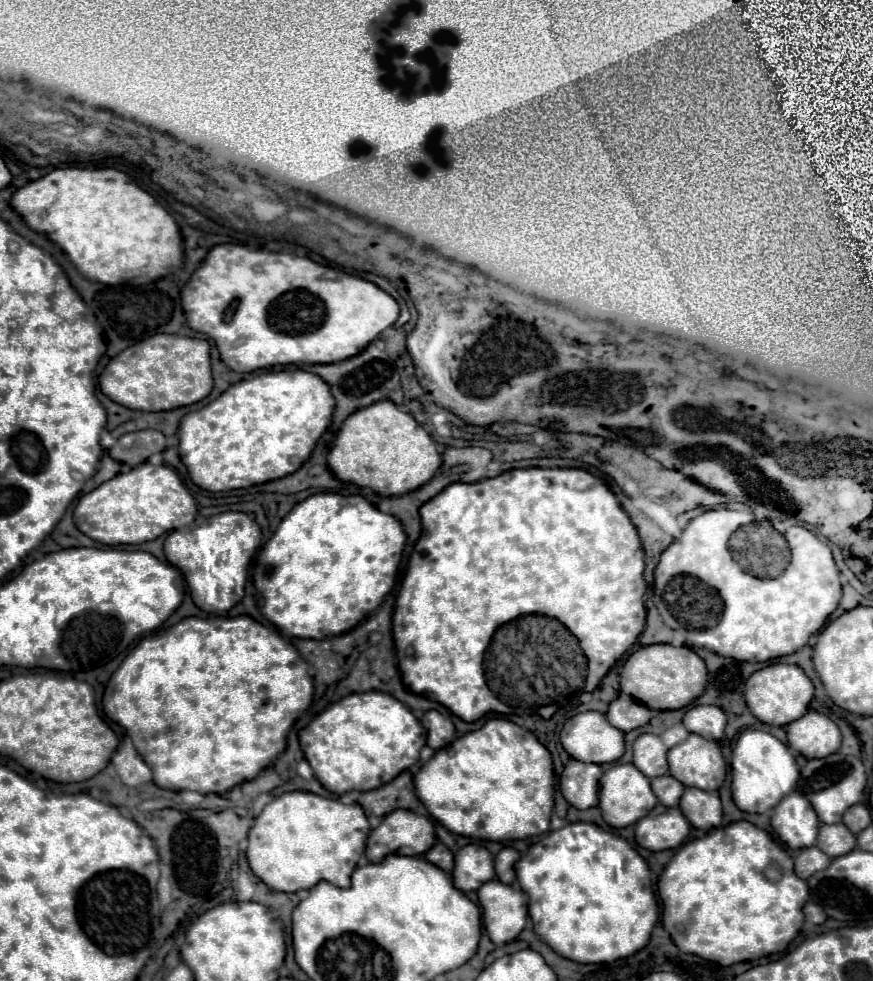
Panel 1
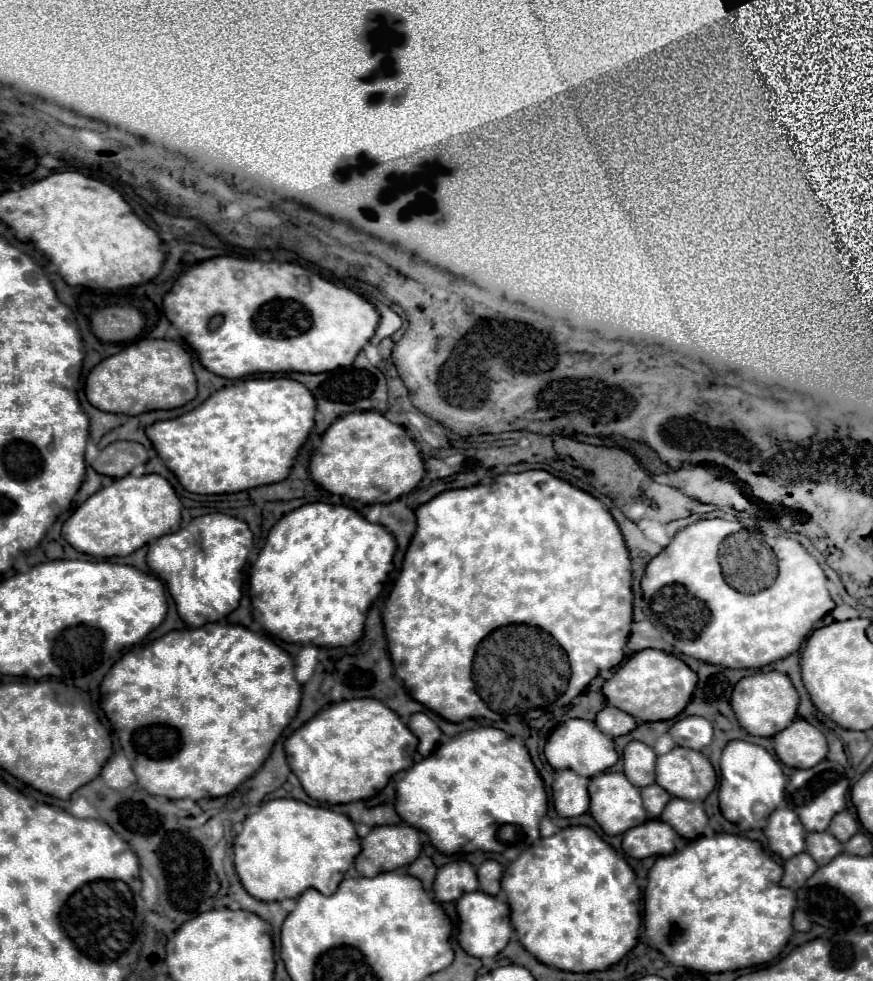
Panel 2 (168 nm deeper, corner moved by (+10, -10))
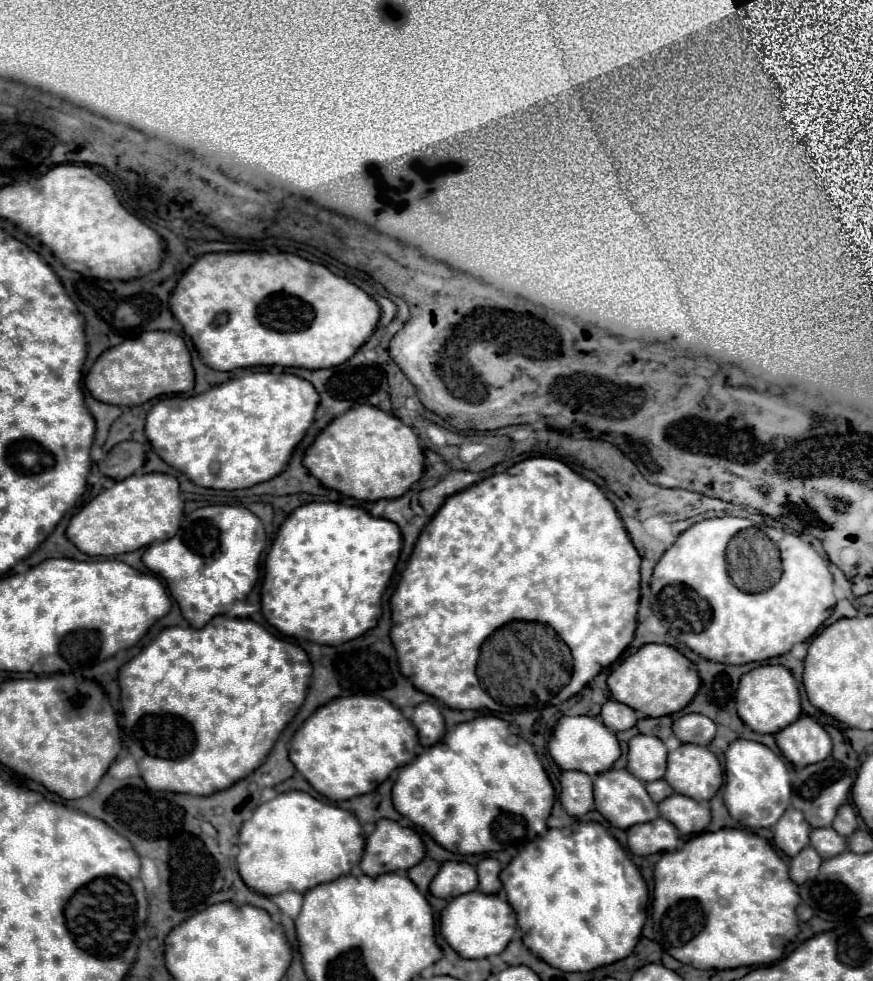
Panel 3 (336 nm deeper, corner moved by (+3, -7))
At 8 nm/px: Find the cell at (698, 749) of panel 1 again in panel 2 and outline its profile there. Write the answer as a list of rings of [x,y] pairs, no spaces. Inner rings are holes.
[[[676,746],[656,760],[656,784],[684,800],[704,800],[716,786],[716,772],[702,752]]]

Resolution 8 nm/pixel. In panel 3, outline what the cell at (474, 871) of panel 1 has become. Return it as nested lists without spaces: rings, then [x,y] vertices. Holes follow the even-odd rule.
[[[445,861],[429,887],[429,891],[435,897],[443,899],[453,899],[455,895],[463,895],[475,889],[477,889],[477,873],[469,863],[463,861]]]

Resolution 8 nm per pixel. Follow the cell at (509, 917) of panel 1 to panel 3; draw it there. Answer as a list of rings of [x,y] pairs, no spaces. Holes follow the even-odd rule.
[[[471,891],[459,895],[447,903],[441,911],[439,933],[441,937],[463,957],[463,959],[485,959],[489,955],[501,953],[511,941],[517,929],[515,911],[501,895],[483,895],[481,891]]]

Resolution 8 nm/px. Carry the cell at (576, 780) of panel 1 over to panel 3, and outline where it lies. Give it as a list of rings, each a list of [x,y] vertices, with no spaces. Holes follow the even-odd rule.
[[[563,771],[561,805],[571,817],[583,817],[593,809],[593,779],[581,771]]]

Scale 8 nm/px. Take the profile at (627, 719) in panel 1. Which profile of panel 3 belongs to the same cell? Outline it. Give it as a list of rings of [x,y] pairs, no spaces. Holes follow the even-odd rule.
[[[609,699],[609,701],[603,703],[599,719],[605,723],[607,729],[611,729],[613,733],[617,733],[617,731],[631,729],[637,723],[637,713],[631,707],[623,705],[619,701]]]

